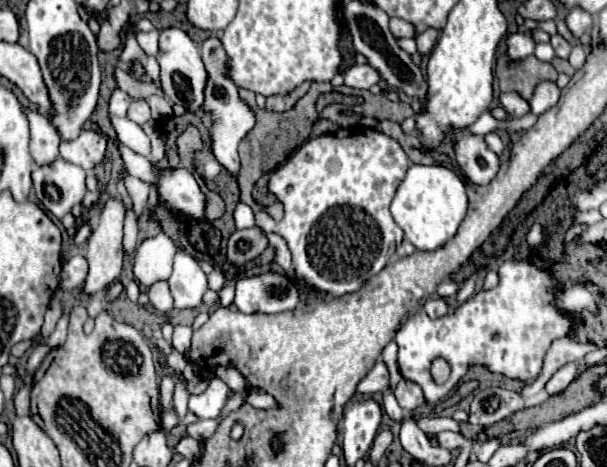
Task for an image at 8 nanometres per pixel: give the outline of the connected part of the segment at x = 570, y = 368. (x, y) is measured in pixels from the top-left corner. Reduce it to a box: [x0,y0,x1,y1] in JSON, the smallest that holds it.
[546,363,580,395]

